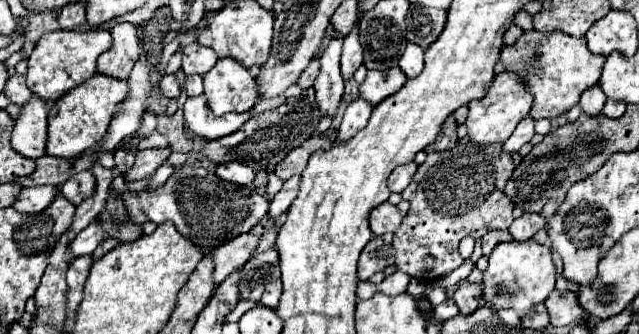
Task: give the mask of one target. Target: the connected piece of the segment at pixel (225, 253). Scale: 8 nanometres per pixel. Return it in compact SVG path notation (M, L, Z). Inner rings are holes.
M243 233L235 239L231 239L229 243L223 243L221 247L211 249L211 253L207 253L207 255L213 255L215 265L217 265L213 279L217 283L221 283L229 277L229 273L235 273L237 269L241 269L255 255L259 237L261 235L257 235L257 233Z

